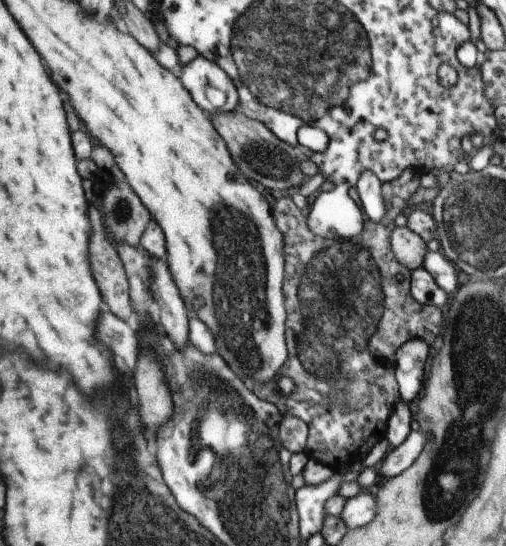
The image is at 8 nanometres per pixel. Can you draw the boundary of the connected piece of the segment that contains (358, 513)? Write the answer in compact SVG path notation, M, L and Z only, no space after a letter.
M358 492L344 501L339 519L348 529L362 527L375 518L378 502L368 492Z

